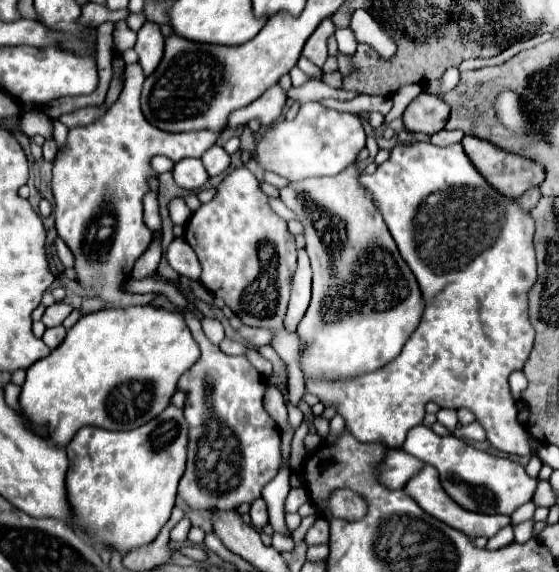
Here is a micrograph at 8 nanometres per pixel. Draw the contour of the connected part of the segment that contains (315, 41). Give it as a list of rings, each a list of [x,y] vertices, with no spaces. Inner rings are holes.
[[[325,19],[319,23],[319,27],[315,29],[315,33],[307,39],[305,47],[303,47],[303,55],[313,61],[317,67],[323,67],[325,59],[327,59],[327,37],[335,33],[335,25],[331,19]]]

